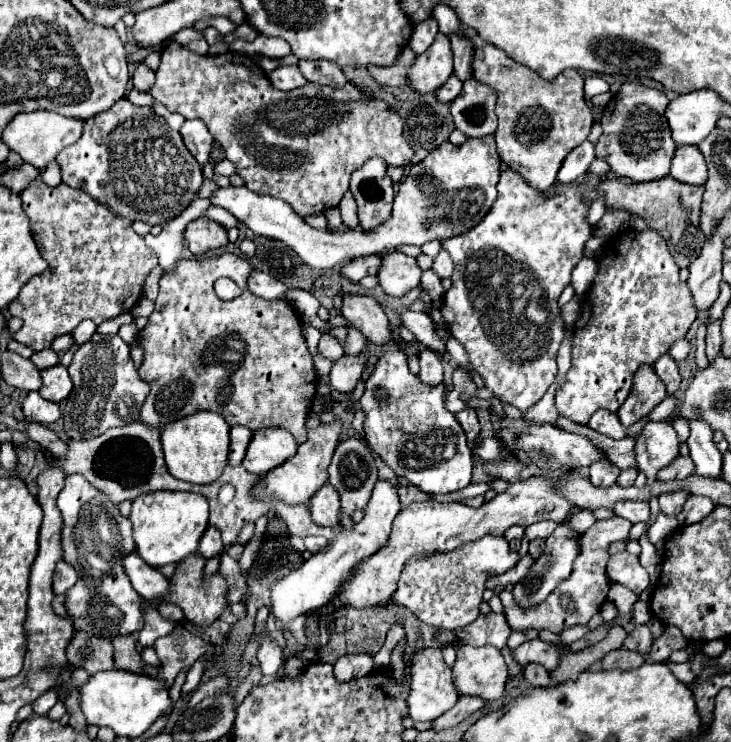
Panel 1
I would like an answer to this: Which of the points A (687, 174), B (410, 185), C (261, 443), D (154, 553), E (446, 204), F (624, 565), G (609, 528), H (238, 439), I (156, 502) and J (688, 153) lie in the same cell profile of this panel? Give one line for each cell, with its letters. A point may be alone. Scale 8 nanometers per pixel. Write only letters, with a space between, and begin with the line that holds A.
A J
B E
C
D I
F
G
H

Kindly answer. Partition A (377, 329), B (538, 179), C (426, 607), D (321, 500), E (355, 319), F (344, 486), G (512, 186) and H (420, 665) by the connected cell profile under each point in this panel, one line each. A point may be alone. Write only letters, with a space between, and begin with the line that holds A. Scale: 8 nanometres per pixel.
A E
B
C
D
F
G
H

